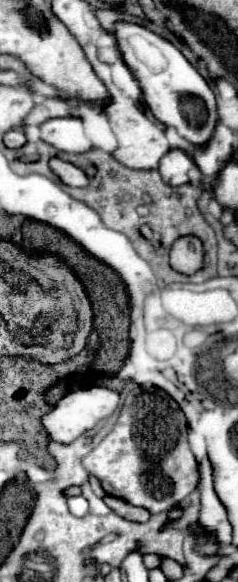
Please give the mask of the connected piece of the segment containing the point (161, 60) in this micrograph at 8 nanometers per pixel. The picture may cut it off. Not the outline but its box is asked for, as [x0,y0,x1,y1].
[114,23,216,147]

